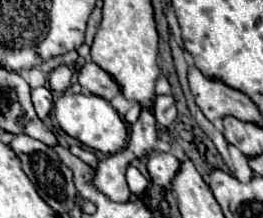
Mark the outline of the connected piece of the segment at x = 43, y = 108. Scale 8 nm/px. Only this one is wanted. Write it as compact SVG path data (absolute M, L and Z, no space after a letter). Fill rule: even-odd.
M40 86L40 88L34 88L34 90L32 90L34 108L36 108L36 114L38 114L42 120L50 114L50 110L52 110L52 100L54 100L54 96L52 96L52 92L50 92L48 88Z

